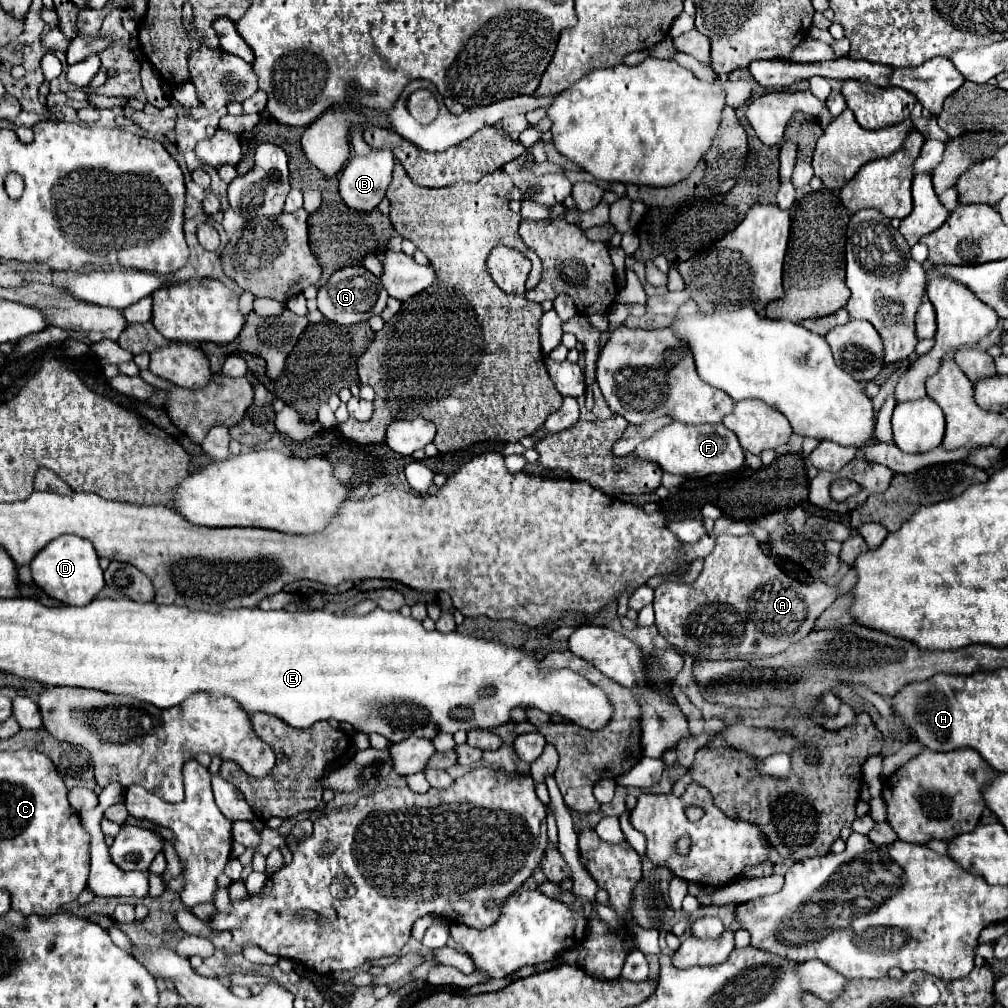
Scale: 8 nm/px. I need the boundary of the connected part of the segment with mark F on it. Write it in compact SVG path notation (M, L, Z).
M671 422L669 426L655 432L649 440L639 444L631 456L657 462L665 472L681 474L681 476L683 474L697 474L697 476L725 474L741 468L745 462L743 448L737 436L733 436L733 432L729 432L723 424L693 426L683 422Z

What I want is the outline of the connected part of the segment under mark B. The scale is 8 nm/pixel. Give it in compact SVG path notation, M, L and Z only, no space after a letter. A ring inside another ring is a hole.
M373 150L367 156L355 154L339 174L339 194L353 210L375 210L391 182L395 158L389 150Z

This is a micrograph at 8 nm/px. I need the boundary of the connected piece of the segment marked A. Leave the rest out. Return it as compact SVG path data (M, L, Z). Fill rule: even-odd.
M721 534L699 578L693 584L663 580L655 588L653 606L659 634L679 652L705 660L753 660L775 656L803 640L835 598L833 586L791 580L771 556L763 554L755 536Z

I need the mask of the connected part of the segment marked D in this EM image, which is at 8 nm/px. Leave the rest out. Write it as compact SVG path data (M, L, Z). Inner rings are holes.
M61 536L47 544L31 562L31 574L39 588L45 590L51 598L69 604L69 606L85 606L89 604L105 586L103 570L99 566L99 556L89 544L79 536Z

